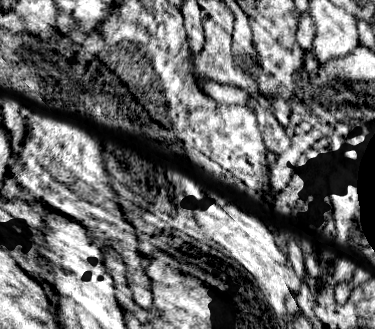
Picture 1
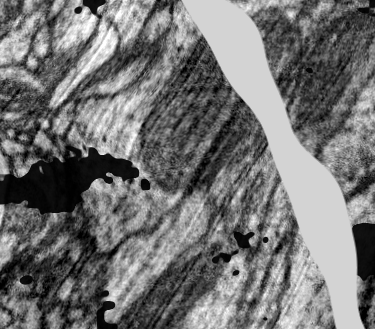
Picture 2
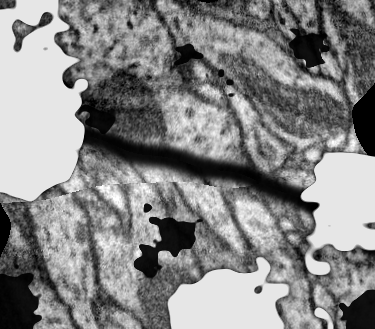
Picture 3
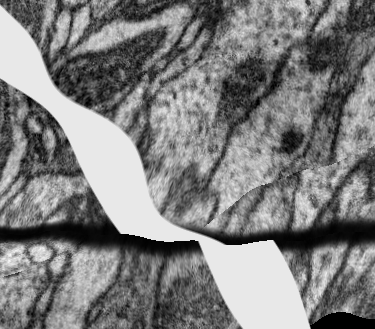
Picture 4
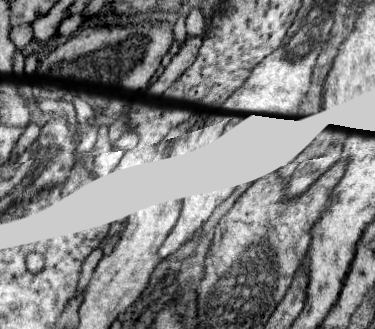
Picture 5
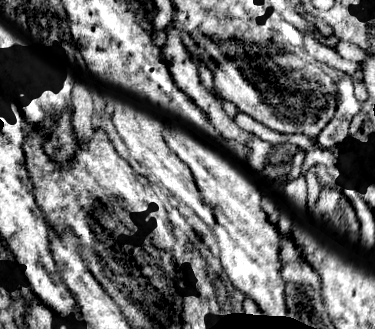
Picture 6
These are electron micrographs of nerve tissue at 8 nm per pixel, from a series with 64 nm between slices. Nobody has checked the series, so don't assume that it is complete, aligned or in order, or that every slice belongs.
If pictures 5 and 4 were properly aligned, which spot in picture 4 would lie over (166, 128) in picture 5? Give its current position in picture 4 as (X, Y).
(183, 158)

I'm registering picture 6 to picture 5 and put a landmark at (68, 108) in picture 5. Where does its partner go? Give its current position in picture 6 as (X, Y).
(317, 163)

